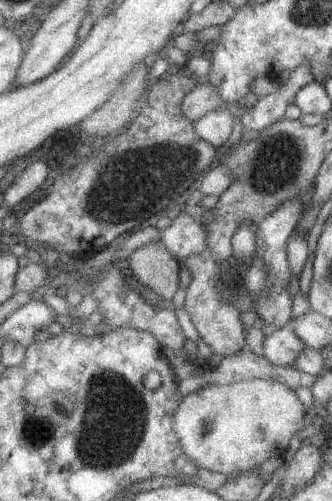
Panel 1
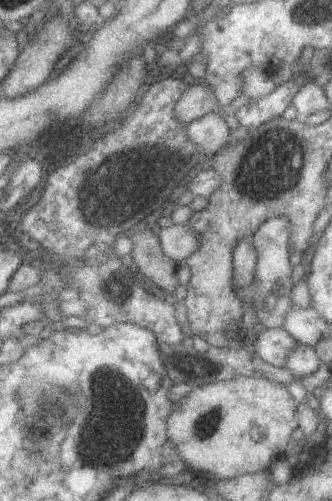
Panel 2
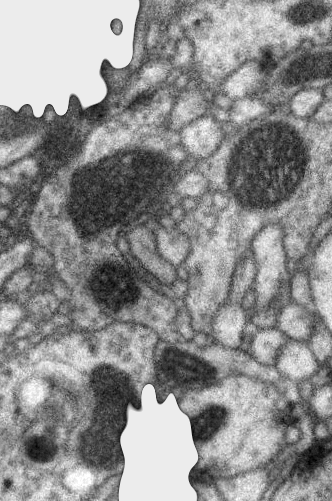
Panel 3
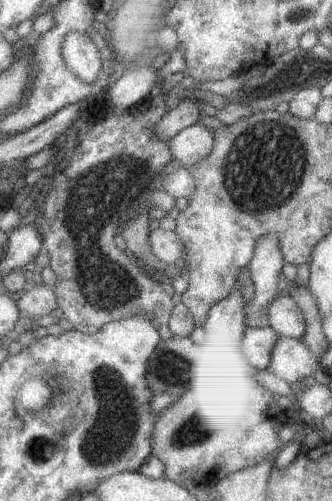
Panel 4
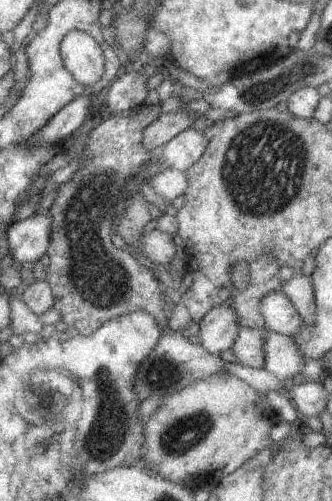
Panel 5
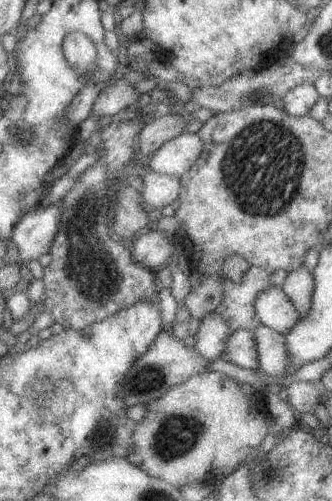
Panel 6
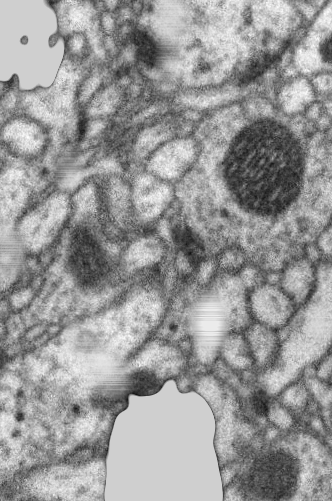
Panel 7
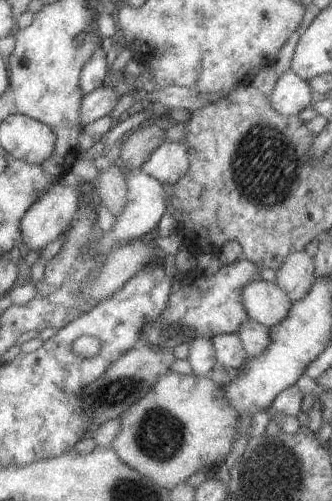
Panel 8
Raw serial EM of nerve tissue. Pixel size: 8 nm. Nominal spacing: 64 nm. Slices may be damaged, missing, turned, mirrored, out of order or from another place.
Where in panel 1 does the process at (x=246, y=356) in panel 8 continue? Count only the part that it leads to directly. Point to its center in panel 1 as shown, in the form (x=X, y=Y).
(x=282, y=345)

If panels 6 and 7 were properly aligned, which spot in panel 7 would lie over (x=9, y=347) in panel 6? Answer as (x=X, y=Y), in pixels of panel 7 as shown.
(x=9, y=347)

